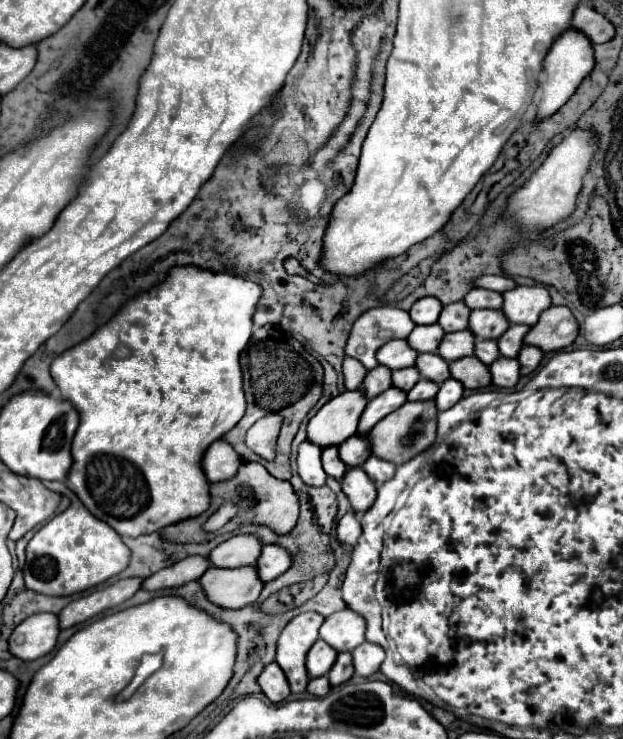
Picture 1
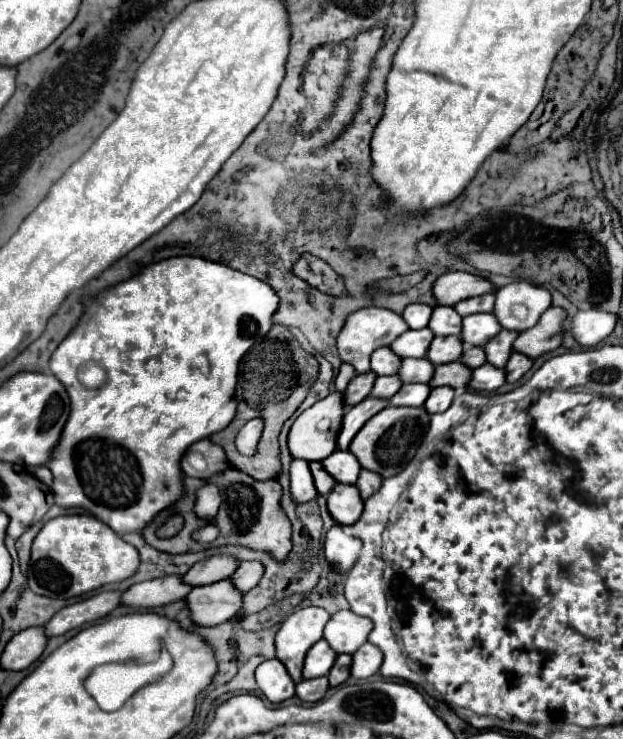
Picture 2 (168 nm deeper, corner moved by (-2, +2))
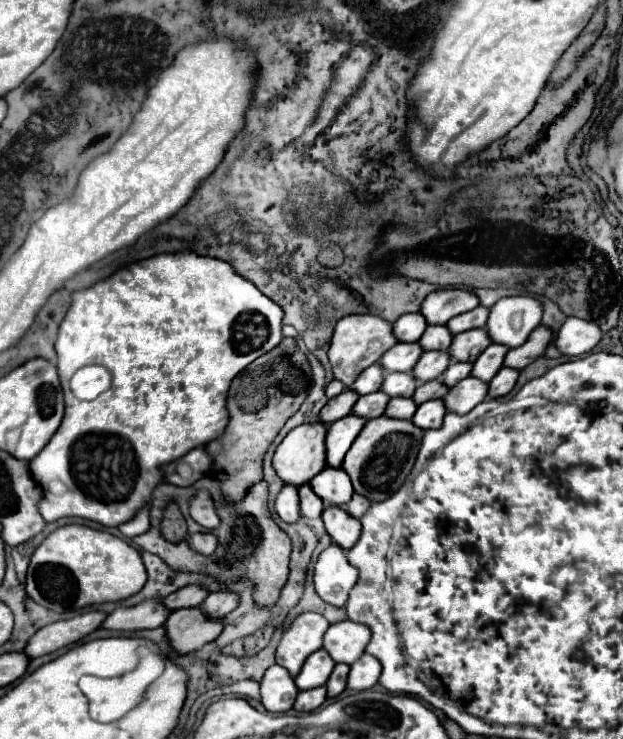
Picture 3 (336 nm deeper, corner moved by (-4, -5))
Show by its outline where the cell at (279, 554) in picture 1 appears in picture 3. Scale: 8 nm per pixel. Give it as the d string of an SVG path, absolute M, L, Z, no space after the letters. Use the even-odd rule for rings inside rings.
M220 590L220 592L212 592L204 604L202 604L202 610L208 614L208 616L214 616L214 618L222 618L226 614L230 614L232 610L236 610L240 604L240 598L236 592L230 592L230 590Z

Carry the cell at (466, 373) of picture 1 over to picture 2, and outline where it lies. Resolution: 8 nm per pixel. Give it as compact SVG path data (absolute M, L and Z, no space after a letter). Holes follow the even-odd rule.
M460 361L446 363L446 365L438 365L434 369L432 381L428 385L430 387L442 387L442 385L446 385L446 387L452 387L456 391L462 391L468 385L470 375L472 375L472 369L468 369Z

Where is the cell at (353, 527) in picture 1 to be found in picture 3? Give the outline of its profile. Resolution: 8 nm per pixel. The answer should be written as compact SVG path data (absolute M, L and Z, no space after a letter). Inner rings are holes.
M330 544L320 554L314 568L314 586L318 596L324 602L342 608L356 580L358 580L358 568L354 568L348 562L346 552L338 544Z

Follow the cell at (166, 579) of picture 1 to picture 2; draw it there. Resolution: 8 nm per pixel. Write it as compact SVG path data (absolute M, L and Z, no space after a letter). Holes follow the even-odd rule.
M168 575L144 583L136 583L130 589L126 589L120 597L120 603L126 607L160 607L160 605L170 605L174 601L180 601L188 595L190 587L182 583L182 577L178 575Z

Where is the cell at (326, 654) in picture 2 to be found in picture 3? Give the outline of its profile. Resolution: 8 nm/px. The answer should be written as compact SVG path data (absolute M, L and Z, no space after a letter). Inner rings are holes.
M320 648L314 654L308 656L308 660L304 662L298 678L296 678L296 686L298 690L310 690L310 688L318 688L324 686L328 682L328 676L334 670L334 660L330 658L330 654Z

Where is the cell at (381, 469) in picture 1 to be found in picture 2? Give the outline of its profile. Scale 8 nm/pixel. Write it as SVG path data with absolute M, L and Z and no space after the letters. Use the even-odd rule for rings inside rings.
M366 469L360 471L360 477L358 477L358 481L356 481L356 487L358 487L362 499L368 499L372 493L376 493L376 491L380 489L380 485L382 485L380 475L370 473L370 471L366 471Z

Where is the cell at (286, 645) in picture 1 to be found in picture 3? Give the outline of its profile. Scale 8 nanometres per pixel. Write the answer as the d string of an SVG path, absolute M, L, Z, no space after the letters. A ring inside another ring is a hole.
M316 612L300 614L292 626L284 632L278 650L276 664L284 666L292 678L296 678L302 670L306 658L322 648L322 636L328 630L328 620Z

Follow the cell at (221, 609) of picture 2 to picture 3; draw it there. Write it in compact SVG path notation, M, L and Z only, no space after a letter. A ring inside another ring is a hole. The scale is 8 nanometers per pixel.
M200 606L180 608L170 614L170 620L166 620L166 634L172 648L176 648L178 652L192 652L216 640L224 630L222 624L224 622L220 618L206 616Z

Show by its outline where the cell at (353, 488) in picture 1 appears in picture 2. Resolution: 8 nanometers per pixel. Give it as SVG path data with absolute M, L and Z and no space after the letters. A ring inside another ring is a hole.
M336 483L328 495L328 511L332 519L340 525L352 525L360 519L364 509L364 501L360 501L360 493L354 485Z

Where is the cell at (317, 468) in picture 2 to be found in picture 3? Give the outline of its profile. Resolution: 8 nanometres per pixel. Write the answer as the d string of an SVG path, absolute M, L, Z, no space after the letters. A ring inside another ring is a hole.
M304 484L300 488L300 510L302 510L302 516L306 518L318 518L324 510L324 502L314 494L310 484Z

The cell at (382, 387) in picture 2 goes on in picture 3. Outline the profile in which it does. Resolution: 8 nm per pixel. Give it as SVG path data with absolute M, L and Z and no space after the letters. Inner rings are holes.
M378 390L374 394L366 394L366 396L360 396L360 400L354 404L352 412L358 414L358 416L364 416L364 418L378 418L384 414L386 406L390 402L390 396L386 396L386 392Z

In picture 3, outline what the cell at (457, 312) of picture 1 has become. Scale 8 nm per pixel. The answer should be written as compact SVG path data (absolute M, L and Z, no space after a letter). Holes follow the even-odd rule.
M432 324L426 328L426 332L422 334L422 338L418 340L422 344L424 350L448 350L452 344L452 334L448 330L448 326L440 326L440 324Z

